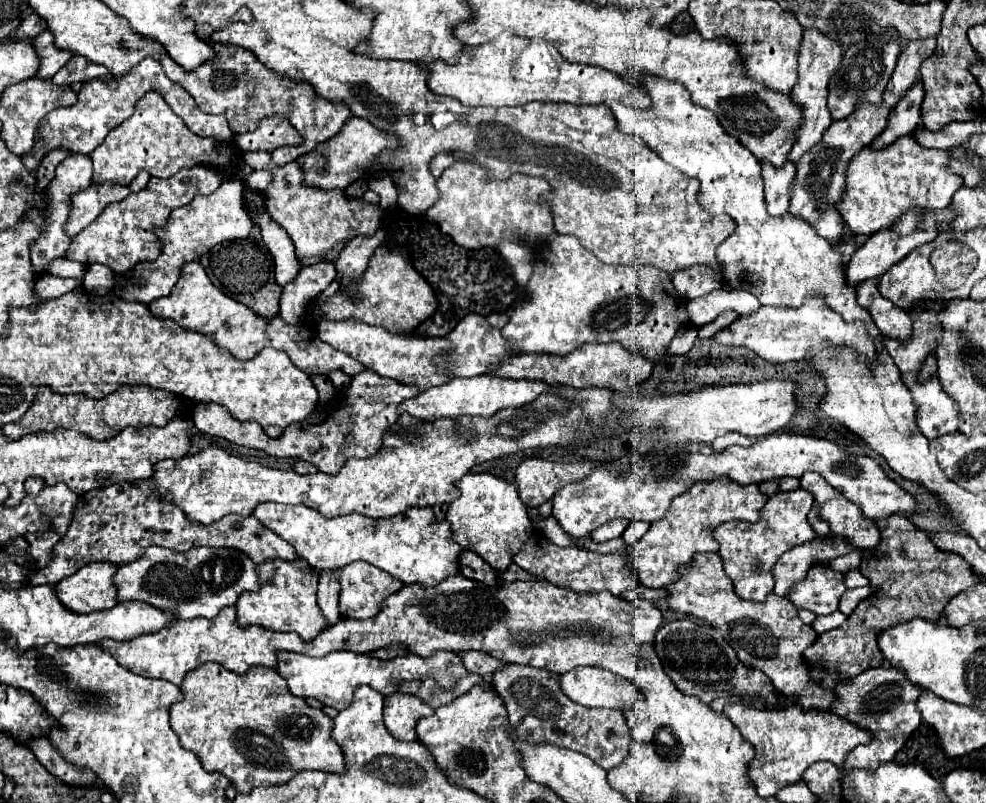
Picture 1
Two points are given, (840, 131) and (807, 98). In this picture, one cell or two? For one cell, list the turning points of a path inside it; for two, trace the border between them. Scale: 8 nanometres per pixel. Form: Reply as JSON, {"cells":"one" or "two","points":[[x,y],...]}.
{"cells":"two","points":[[796,165],[800,163],[804,154],[807,154],[818,142],[822,141],[826,130],[828,130],[833,121]]}

